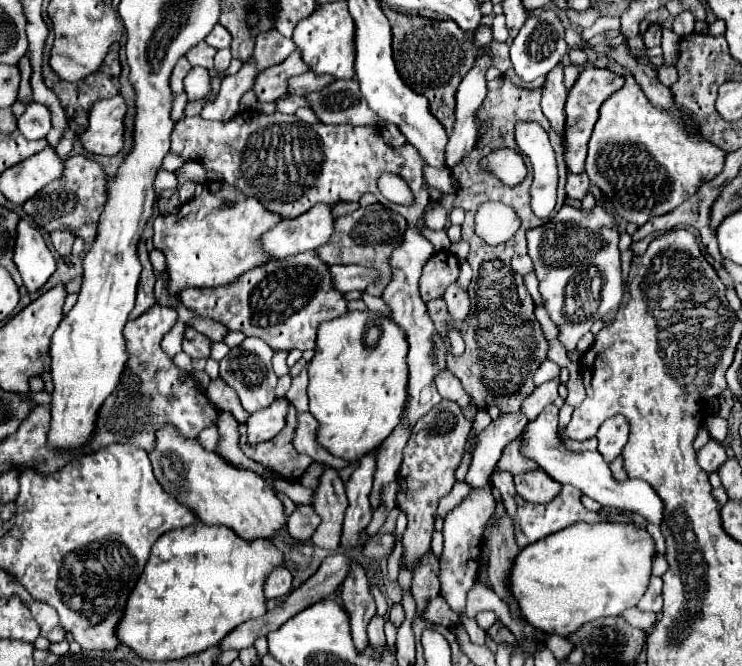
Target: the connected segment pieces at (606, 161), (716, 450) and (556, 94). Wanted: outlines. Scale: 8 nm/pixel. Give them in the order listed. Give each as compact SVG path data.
M628 73L624 87L612 93L600 107L600 117L588 143L586 175L612 201L624 221L644 225L652 217L676 209L704 181L718 175L724 157L726 153L710 141L688 135L676 117L654 109Z
M712 439L706 447L702 447L702 449L696 453L696 459L698 459L698 465L700 465L702 471L714 473L714 471L718 471L720 465L726 461L724 445Z
M560 61L548 75L542 85L542 113L548 117L552 129L562 137L564 125L564 103L566 103L566 87L564 87L564 63Z

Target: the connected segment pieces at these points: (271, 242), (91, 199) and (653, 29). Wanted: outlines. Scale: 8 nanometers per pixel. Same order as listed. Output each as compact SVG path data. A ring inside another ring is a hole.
M318 205L294 221L280 221L274 229L260 237L262 251L270 259L286 259L296 253L318 249L330 239L334 217L328 205Z
M70 155L64 161L62 177L40 189L32 199L28 199L24 203L24 211L34 219L38 227L46 229L48 233L58 229L68 229L90 245L96 237L96 221L106 201L106 179L108 175L102 163L86 155Z
M650 25L648 31L646 31L642 37L644 37L644 45L646 45L646 47L656 47L656 45L660 45L662 31L660 31L658 25Z

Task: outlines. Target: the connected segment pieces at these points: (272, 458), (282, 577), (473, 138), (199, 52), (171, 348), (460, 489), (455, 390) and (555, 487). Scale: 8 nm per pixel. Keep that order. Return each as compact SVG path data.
M293 404L290 405L287 416L288 423L278 433L278 437L266 441L262 445L250 447L250 449L246 449L246 445L240 437L240 445L246 455L250 455L254 461L266 465L266 469L270 469L272 473L282 473L282 477L286 477L290 481L298 481L304 475L304 471L310 467L312 459L294 451L294 447L290 445L292 435L294 435L294 425L296 425L296 409Z
M280 565L268 573L268 577L264 581L264 597L266 599L284 597L290 593L290 587L292 587L292 575L284 565Z
M490 55L478 57L476 65L462 79L456 93L456 125L446 145L446 167L454 169L476 145L478 141L478 123L476 109L486 97L486 79L484 73L490 67Z
M206 41L198 43L198 47L190 49L190 53L186 55L186 59L190 61L192 67L206 67L206 69L214 69L214 55L216 55L216 49L210 47Z
M176 323L174 329L162 339L162 349L174 357L176 353L182 351L182 341L184 341L184 329L186 329L186 323Z
M456 483L452 491L446 497L442 497L438 507L438 517L444 517L450 509L454 509L454 505L458 505L466 497L466 493L470 493L470 489L466 489L466 483Z
M444 371L444 373L436 375L434 379L436 379L436 381L434 381L434 385L436 385L438 393L440 393L444 399L450 399L450 401L458 403L460 407L470 405L468 397L466 397L466 391L462 389L462 383L460 383L454 375L450 375L448 371Z
M540 469L518 473L514 477L514 487L520 497L532 503L548 503L560 491L560 485L554 483L552 477L546 477L546 473L542 473Z

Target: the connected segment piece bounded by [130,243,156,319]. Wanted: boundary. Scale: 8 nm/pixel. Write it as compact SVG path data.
M138 245L138 253L140 253L140 261L142 261L142 275L140 275L140 283L138 283L138 297L136 297L136 307L130 313L130 319L138 319L142 313L146 313L154 303L154 283L156 277L152 273L152 263L148 259L148 249L146 245Z

